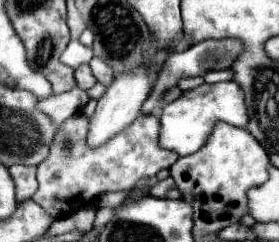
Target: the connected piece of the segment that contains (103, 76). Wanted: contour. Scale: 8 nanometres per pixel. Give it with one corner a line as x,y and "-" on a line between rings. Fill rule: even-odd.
93,57
89,65
91,65
91,69
93,69
93,75
95,75
95,79
107,87
107,85
111,83
113,75
115,75
115,73
113,73
113,69
111,69
111,67
109,67
105,61
101,61
99,57

